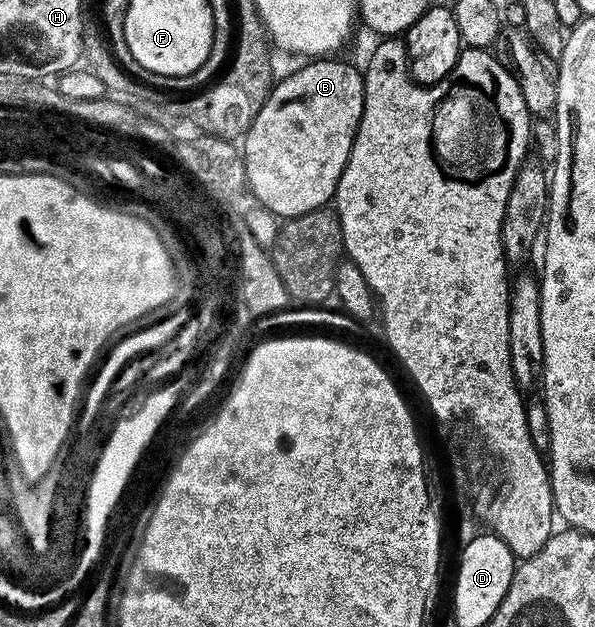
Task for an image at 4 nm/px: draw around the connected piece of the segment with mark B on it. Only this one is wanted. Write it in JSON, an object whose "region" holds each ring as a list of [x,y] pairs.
{"region":[[[326,56],[321,60],[310,60],[307,66],[292,71],[287,78],[279,77],[268,100],[264,100],[264,108],[256,112],[256,120],[252,120],[248,132],[241,139],[246,186],[249,192],[254,193],[253,201],[279,219],[287,220],[325,207],[333,199],[344,164],[348,164],[364,108],[363,71],[336,59]]]}

